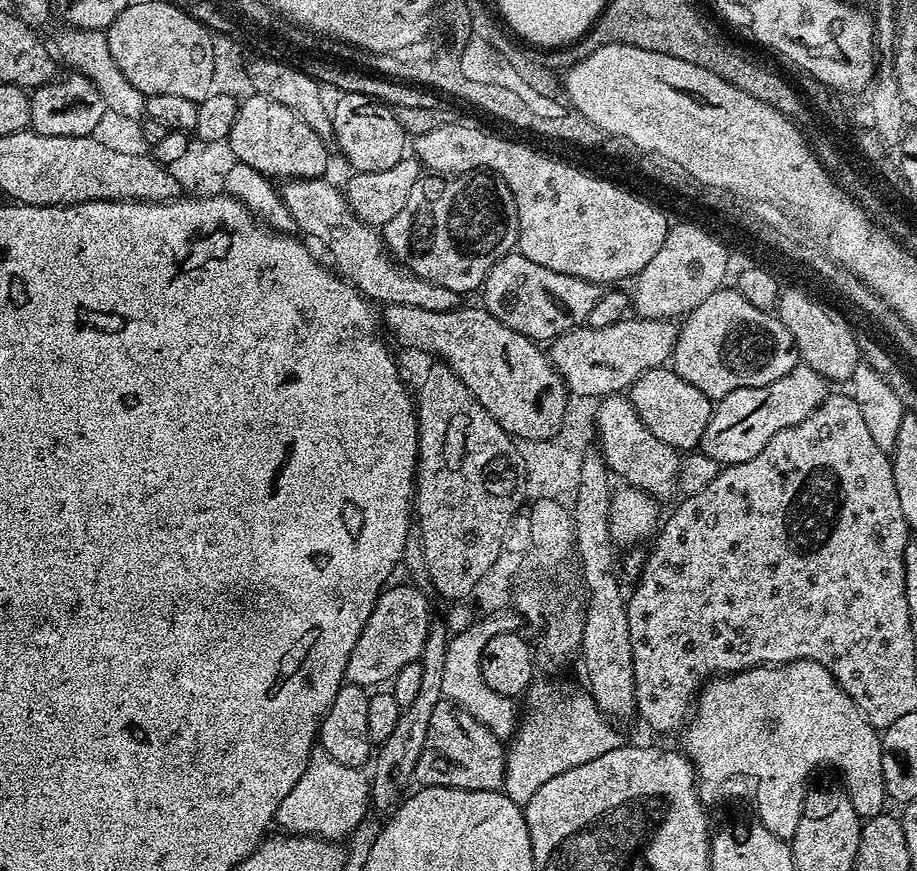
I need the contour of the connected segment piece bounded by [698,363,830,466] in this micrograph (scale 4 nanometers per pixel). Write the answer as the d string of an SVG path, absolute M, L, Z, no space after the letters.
M797 363L796 368L790 370L790 374L778 378L778 382L770 382L757 388L734 390L734 394L726 394L721 400L715 401L712 417L709 418L709 424L698 445L699 451L717 460L721 466L746 462L746 458L754 458L754 454L762 451L762 446L766 446L766 442L770 442L770 438L774 438L778 430L792 428L805 420L829 395L829 381L824 380L818 370L810 370L810 366L801 363Z

